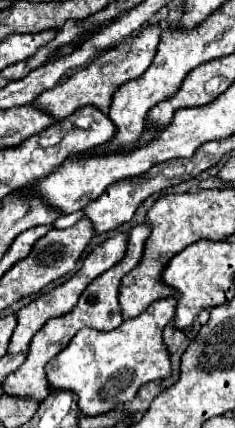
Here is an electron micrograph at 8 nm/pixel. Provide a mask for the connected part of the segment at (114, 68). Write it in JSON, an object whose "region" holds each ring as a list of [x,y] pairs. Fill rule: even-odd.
{"region":[[[154,25],[154,27],[148,27],[148,29],[144,29],[138,37],[134,37],[134,39],[128,43],[130,51],[124,53],[122,45],[112,47],[110,51],[106,51],[106,53],[98,55],[94,61],[90,61],[84,69],[80,69],[78,73],[74,73],[68,81],[64,81],[64,83],[60,83],[60,85],[56,85],[56,87],[52,87],[50,91],[40,93],[40,95],[34,99],[32,105],[34,105],[36,109],[44,111],[44,113],[50,113],[50,117],[54,117],[56,121],[62,121],[62,119],[70,117],[72,113],[76,113],[78,109],[82,109],[82,107],[86,107],[86,105],[92,105],[92,107],[100,109],[102,113],[108,113],[114,91],[116,91],[122,83],[140,77],[140,75],[150,67],[150,63],[152,63],[152,59],[154,59],[154,55],[156,55],[158,43],[160,43],[160,29],[158,29],[156,25]]]}

